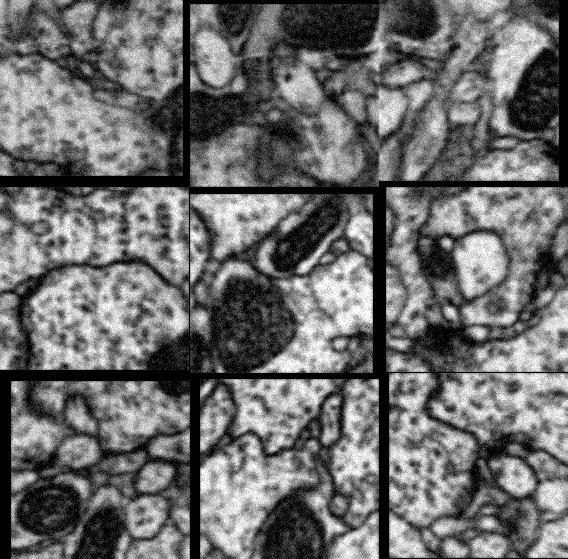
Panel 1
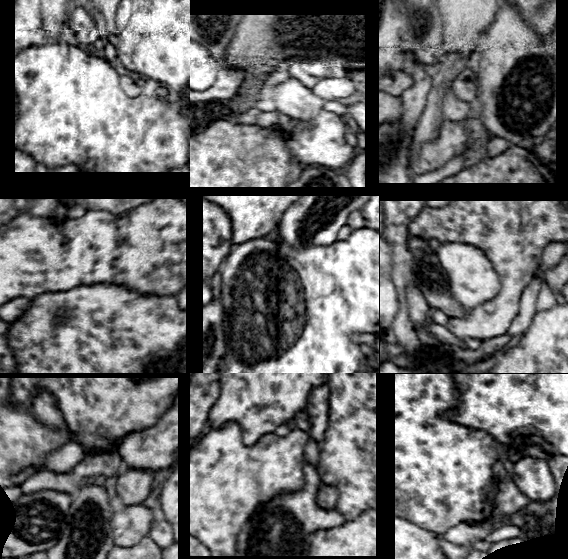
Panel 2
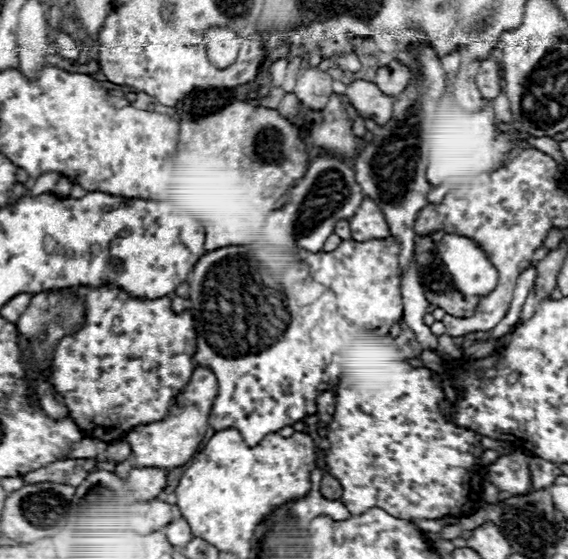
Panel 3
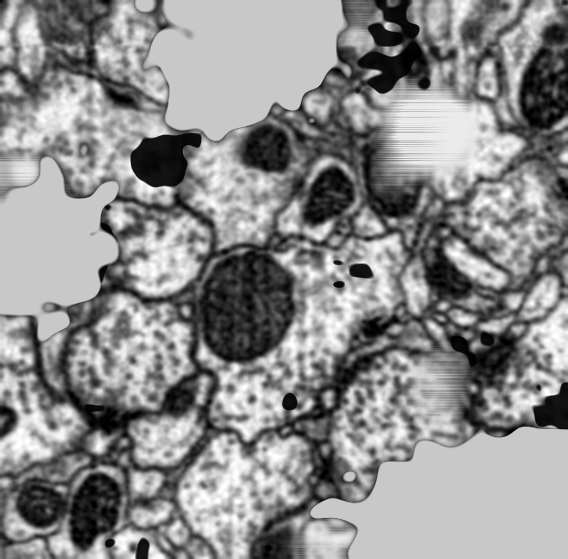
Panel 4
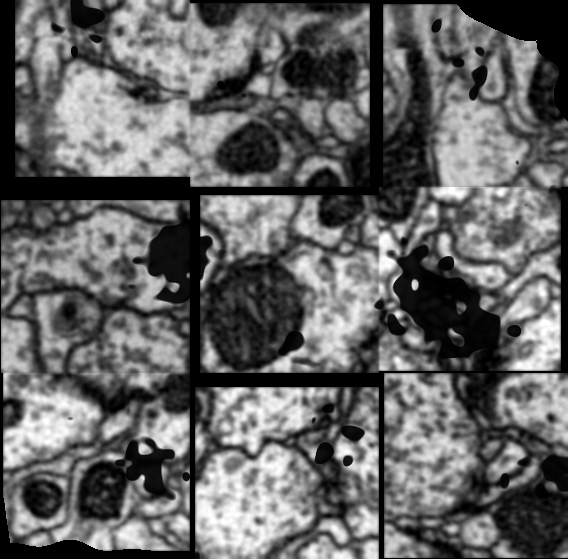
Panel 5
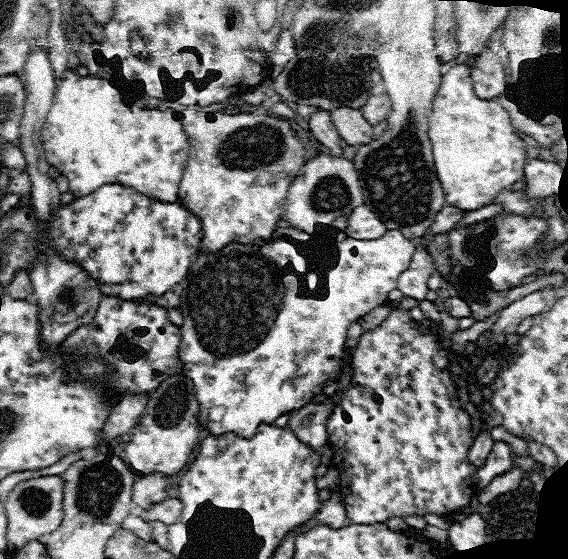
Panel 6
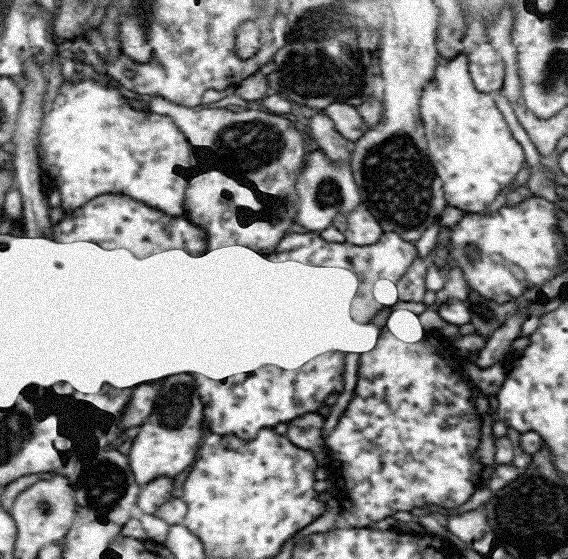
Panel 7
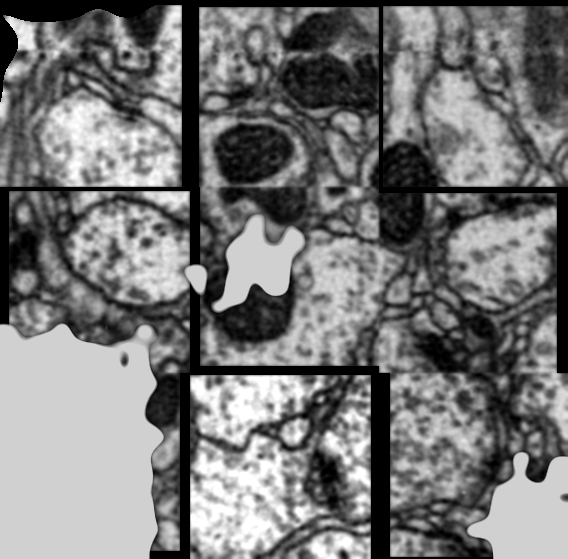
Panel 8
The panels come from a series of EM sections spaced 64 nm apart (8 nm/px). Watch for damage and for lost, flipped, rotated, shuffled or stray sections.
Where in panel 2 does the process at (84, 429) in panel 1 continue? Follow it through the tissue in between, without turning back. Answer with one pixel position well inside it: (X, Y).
(46, 409)

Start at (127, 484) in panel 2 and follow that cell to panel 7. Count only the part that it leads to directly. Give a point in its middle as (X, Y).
(154, 496)

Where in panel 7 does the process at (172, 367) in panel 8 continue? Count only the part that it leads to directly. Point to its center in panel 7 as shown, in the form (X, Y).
(143, 400)

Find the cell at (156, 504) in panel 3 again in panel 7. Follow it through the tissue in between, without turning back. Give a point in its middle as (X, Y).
(174, 512)

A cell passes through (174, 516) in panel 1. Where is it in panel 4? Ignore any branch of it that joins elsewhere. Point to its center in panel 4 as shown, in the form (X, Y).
(177, 532)

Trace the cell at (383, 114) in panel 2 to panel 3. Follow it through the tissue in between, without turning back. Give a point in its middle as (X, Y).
(371, 104)

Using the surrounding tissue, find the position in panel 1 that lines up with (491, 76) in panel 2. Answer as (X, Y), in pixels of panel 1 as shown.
(507, 70)

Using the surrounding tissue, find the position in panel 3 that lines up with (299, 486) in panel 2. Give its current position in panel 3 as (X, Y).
(304, 484)

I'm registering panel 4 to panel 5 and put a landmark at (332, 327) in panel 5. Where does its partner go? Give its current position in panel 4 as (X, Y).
(322, 319)

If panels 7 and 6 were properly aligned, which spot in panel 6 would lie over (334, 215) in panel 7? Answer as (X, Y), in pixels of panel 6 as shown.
(334, 214)

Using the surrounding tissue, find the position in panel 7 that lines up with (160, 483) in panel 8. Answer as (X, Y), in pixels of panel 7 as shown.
(170, 492)

